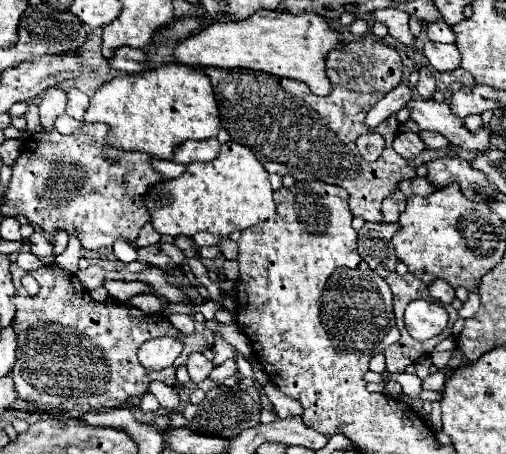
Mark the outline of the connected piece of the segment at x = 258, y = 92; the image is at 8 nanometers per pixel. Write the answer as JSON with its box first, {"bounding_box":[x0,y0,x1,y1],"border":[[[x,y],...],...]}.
{"bounding_box":[204,38,452,222],"border":[[[363,38],[352,41],[342,50],[330,52],[326,68],[332,82],[332,92],[326,98],[308,92],[308,86],[296,80],[268,76],[266,72],[206,68],[204,74],[212,82],[222,128],[236,144],[250,148],[266,172],[340,186],[350,194],[350,212],[354,216],[366,222],[382,222],[382,200],[396,190],[396,184],[414,178],[420,164],[452,156],[452,152],[424,148],[424,152],[412,160],[402,158],[392,148],[394,138],[400,134],[400,122],[396,114],[392,114],[376,126],[376,132],[386,138],[386,150],[376,162],[366,162],[360,158],[356,138],[370,132],[364,124],[366,112],[376,100],[384,98],[402,82],[402,62],[390,46]]]}

